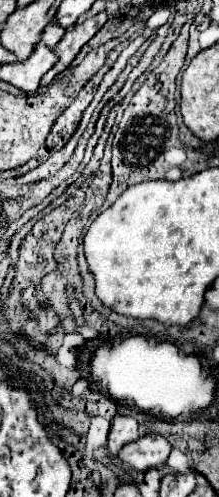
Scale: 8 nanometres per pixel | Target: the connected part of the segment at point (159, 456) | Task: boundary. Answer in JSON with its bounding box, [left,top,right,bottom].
[117,433,171,471]

